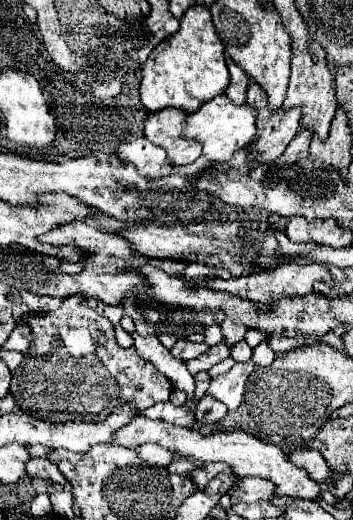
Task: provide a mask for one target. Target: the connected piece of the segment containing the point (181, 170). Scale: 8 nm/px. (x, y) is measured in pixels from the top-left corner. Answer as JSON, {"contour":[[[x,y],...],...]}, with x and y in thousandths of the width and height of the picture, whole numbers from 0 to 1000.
{"contour":[[[411,263],[365,271],[365,275],[343,275],[337,287],[326,290],[337,298],[343,310],[371,310],[388,329],[411,340],[473,340],[473,337],[552,337],[569,333],[575,325],[598,321],[598,310],[581,306],[581,298],[569,298],[552,313],[541,317],[490,317],[473,310],[467,287],[422,275]]]}

